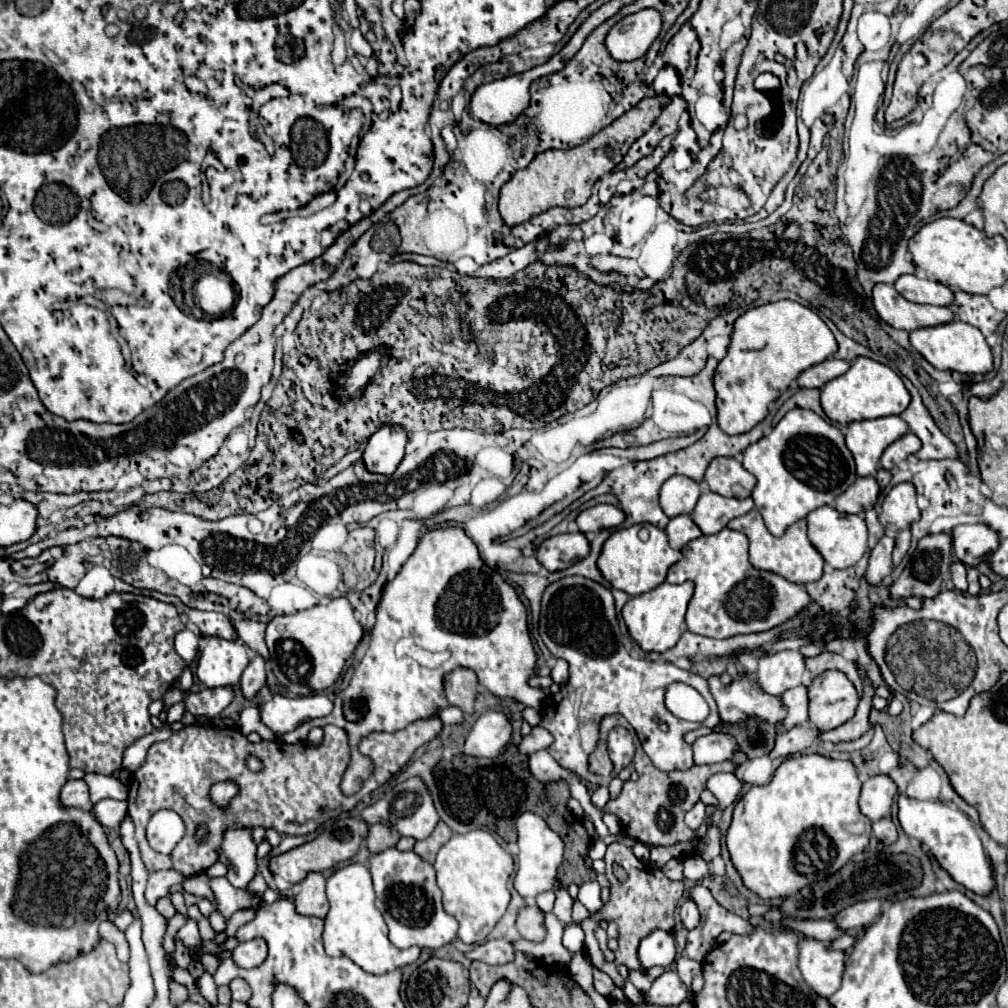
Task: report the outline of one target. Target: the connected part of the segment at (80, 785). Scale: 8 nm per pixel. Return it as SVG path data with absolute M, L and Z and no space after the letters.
M69 780L63 790L61 790L61 802L65 806L81 808L81 810L91 810L93 804L89 800L89 790L83 780Z

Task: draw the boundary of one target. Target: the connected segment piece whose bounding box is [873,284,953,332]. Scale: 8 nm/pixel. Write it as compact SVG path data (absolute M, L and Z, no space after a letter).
M877 284L873 288L873 306L881 320L893 328L913 332L925 326L939 326L953 320L953 312L941 306L923 306L905 300L893 286Z

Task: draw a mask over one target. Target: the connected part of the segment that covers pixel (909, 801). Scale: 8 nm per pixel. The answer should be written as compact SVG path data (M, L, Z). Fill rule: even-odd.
M899 794L897 798L897 818L899 824L903 828L903 832L911 838L923 840L925 846L929 846L931 854L939 860L939 864L965 888L973 890L975 894L989 894L995 886L993 880L993 868L989 858L985 856L983 844L973 828L973 822L959 810L959 808L951 808L945 806L941 802L925 802L925 800L917 800L917 798L909 798Z

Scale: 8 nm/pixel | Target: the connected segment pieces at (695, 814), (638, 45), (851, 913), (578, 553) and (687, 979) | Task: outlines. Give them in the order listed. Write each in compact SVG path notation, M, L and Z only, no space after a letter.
M697 802L697 804L685 814L685 820L687 820L687 826L689 826L693 832L697 832L699 826L703 824L703 820L705 820L705 804L703 804L703 802Z
M645 8L625 16L607 34L607 50L615 60L629 62L641 58L661 32L661 14L655 8Z
M867 900L867 902L857 902L841 912L837 912L837 916L833 918L833 922L841 928L841 930L851 930L851 928L861 928L861 926L869 926L879 914L881 914L883 902L881 900Z
M581 532L575 534L557 534L545 538L537 548L537 560L549 572L565 570L571 564L583 560L589 554L589 542Z
M681 956L681 958L677 960L677 974L679 974L679 978L683 980L685 986L691 986L693 976L697 976L699 972L701 972L701 964L699 964L699 962L689 960L687 956Z

